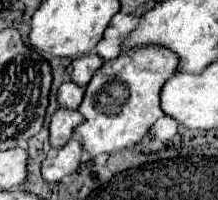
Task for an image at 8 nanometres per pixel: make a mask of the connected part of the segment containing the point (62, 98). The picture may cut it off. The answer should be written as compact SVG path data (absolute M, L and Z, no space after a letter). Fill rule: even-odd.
M62 83L56 91L56 101L64 109L78 109L82 97L84 97L84 89L76 83Z

